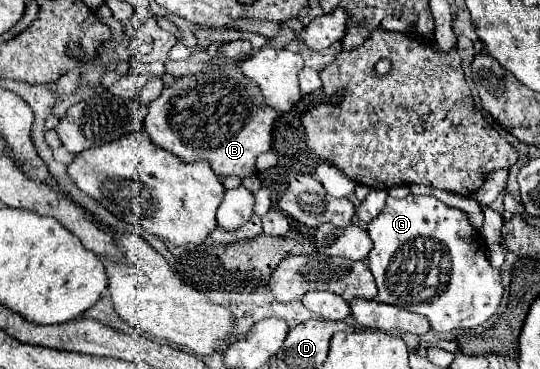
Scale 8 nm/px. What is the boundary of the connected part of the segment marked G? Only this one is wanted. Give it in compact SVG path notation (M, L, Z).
M409 194L403 200L387 198L381 214L369 222L367 232L373 240L373 250L367 256L367 264L377 282L377 302L393 304L397 308L425 316L431 324L431 330L435 332L475 328L495 314L503 294L501 274L489 264L485 242L471 226L467 212L445 206L433 196Z

